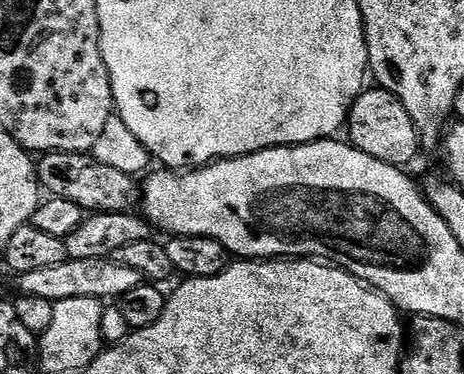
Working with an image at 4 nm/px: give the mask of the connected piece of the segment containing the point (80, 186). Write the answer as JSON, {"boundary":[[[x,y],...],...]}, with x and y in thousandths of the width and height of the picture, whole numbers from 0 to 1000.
{"boundary":[[[103,404],[80,428],[78,444],[84,492],[114,529],[164,537],[164,548],[172,548],[179,567],[280,570],[300,551],[300,481],[276,463],[259,463],[259,452],[241,452],[241,441],[224,441],[200,412]]]}

